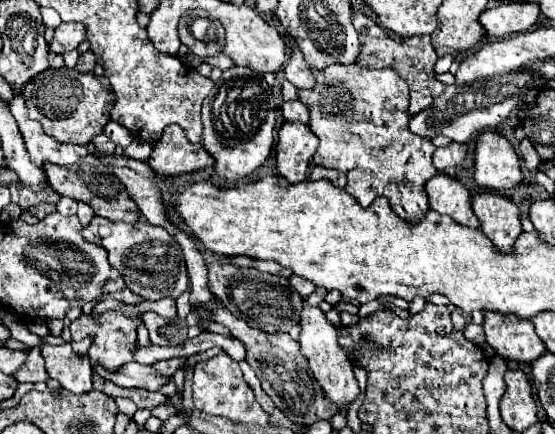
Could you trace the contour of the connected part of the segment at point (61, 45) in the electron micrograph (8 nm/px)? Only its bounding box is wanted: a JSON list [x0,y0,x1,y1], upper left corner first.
[49,23,85,55]

